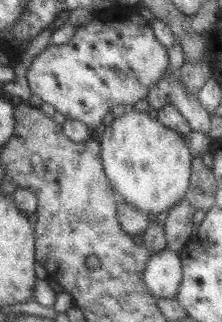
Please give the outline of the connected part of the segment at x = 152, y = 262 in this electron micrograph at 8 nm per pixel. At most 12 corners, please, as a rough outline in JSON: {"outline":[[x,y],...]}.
{"outline":[[163,249],[147,259],[143,282],[155,298],[172,299],[182,266]]}

